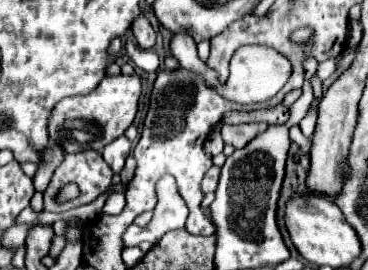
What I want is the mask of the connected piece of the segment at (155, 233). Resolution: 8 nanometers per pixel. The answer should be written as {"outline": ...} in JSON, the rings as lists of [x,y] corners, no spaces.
{"outline":[[[163,176],[157,182],[155,194],[157,194],[157,206],[153,210],[151,224],[147,228],[139,228],[139,226],[127,228],[127,232],[123,234],[123,244],[135,246],[135,244],[141,244],[145,240],[155,244],[165,232],[185,228],[187,206],[177,192],[175,178],[173,176]]]}

